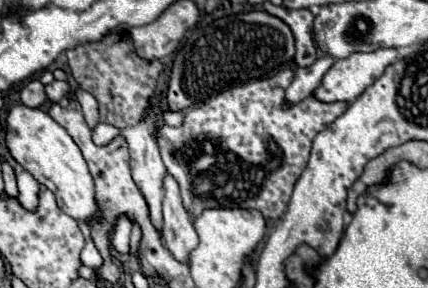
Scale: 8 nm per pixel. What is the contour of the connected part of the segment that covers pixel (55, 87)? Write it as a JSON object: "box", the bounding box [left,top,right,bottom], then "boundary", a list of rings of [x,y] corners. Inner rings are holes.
{"box":[45,79,71,103],"boundary":[[[55,79],[51,85],[47,85],[47,87],[45,87],[45,91],[47,91],[49,101],[57,103],[59,99],[63,99],[63,97],[67,97],[67,95],[71,93],[71,87],[69,87],[69,83],[67,83],[67,81],[57,81],[57,79]]]}

